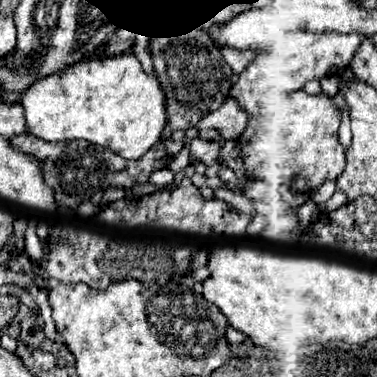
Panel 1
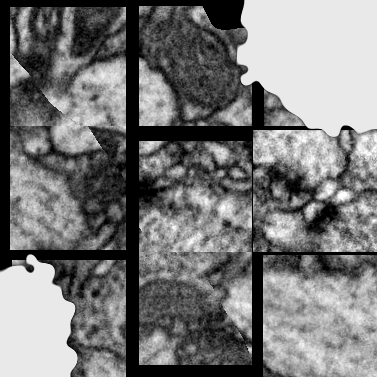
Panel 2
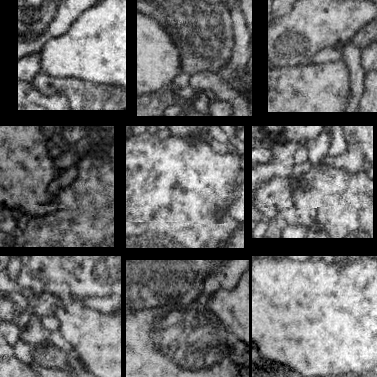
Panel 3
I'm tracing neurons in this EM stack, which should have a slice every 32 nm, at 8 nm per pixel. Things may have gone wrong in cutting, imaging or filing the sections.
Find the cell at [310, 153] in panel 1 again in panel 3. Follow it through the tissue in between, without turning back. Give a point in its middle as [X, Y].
[312, 99]

